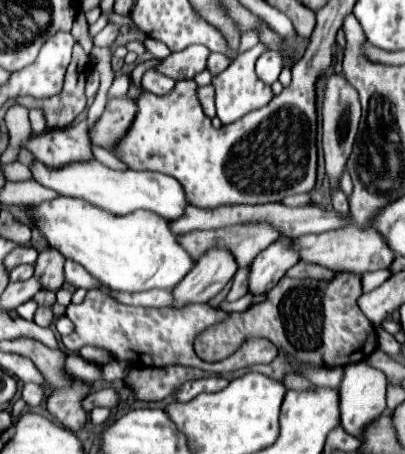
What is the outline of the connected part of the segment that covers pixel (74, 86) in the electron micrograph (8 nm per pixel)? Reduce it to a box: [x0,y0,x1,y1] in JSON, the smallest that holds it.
[16,46,92,130]

